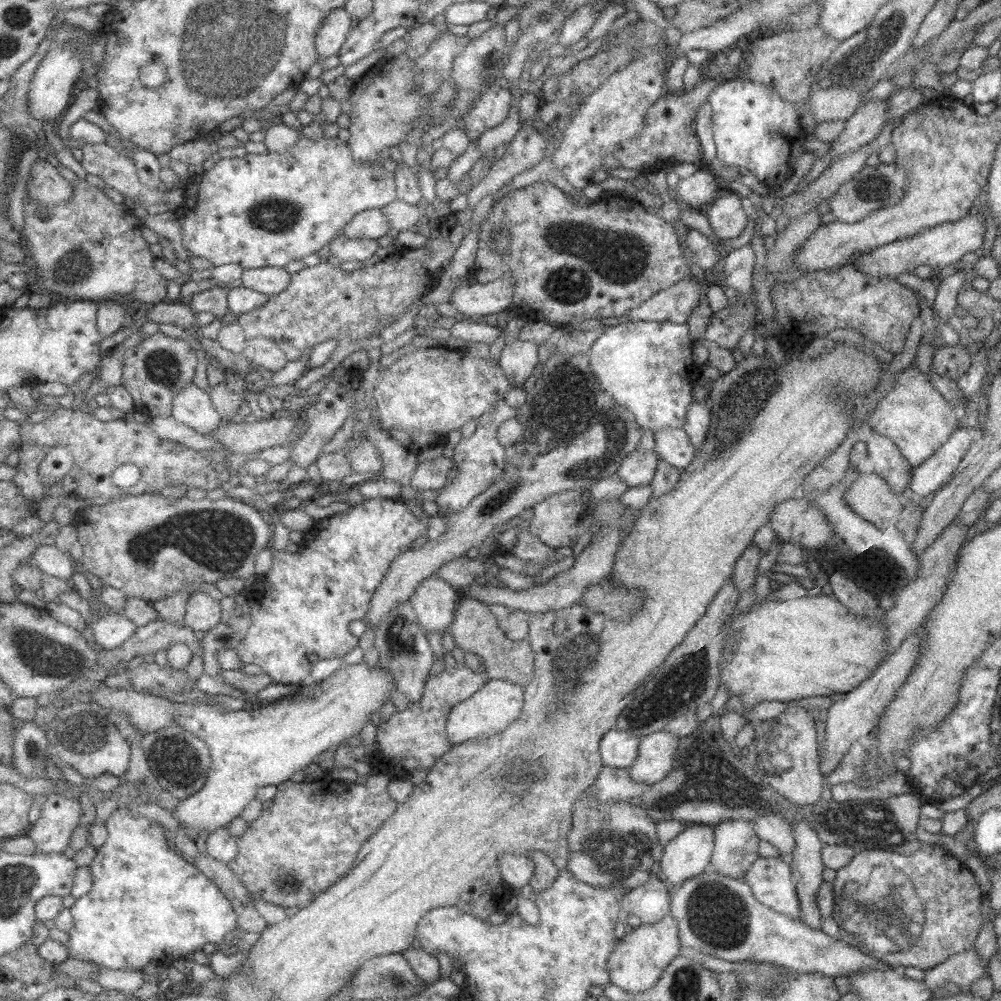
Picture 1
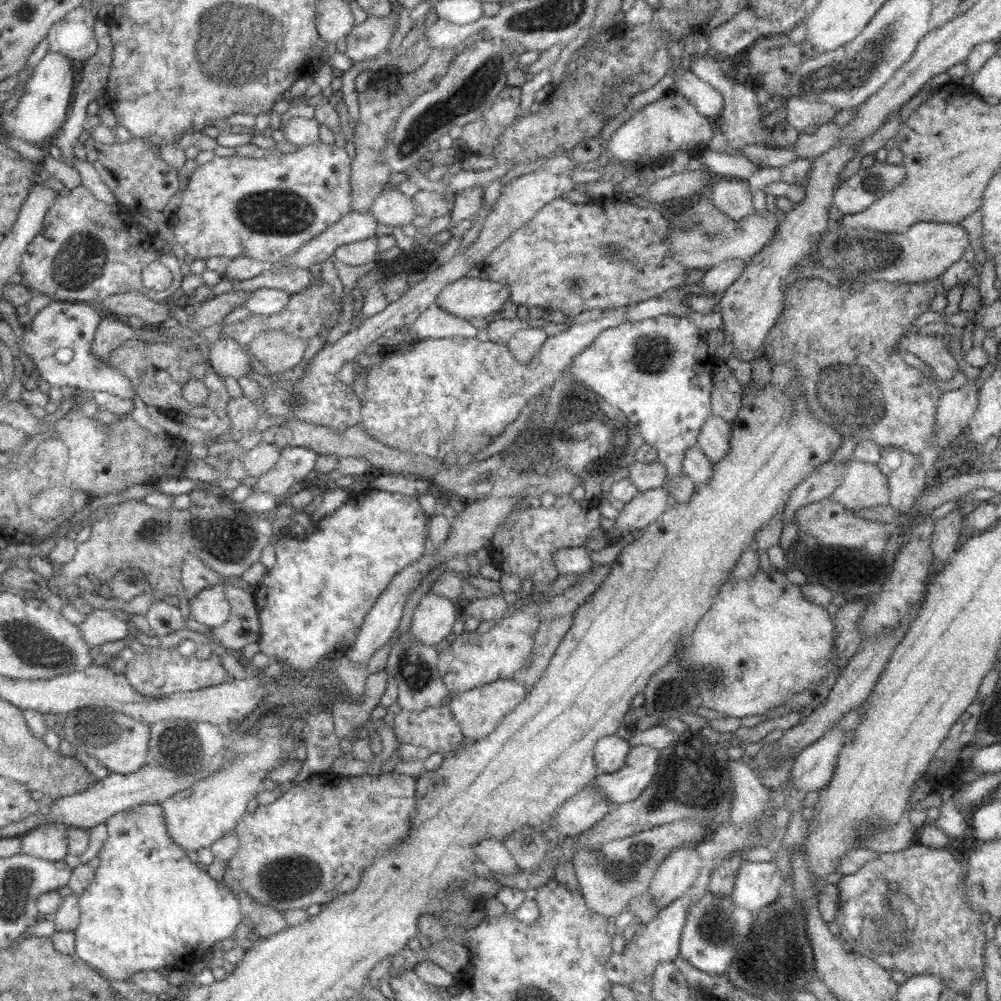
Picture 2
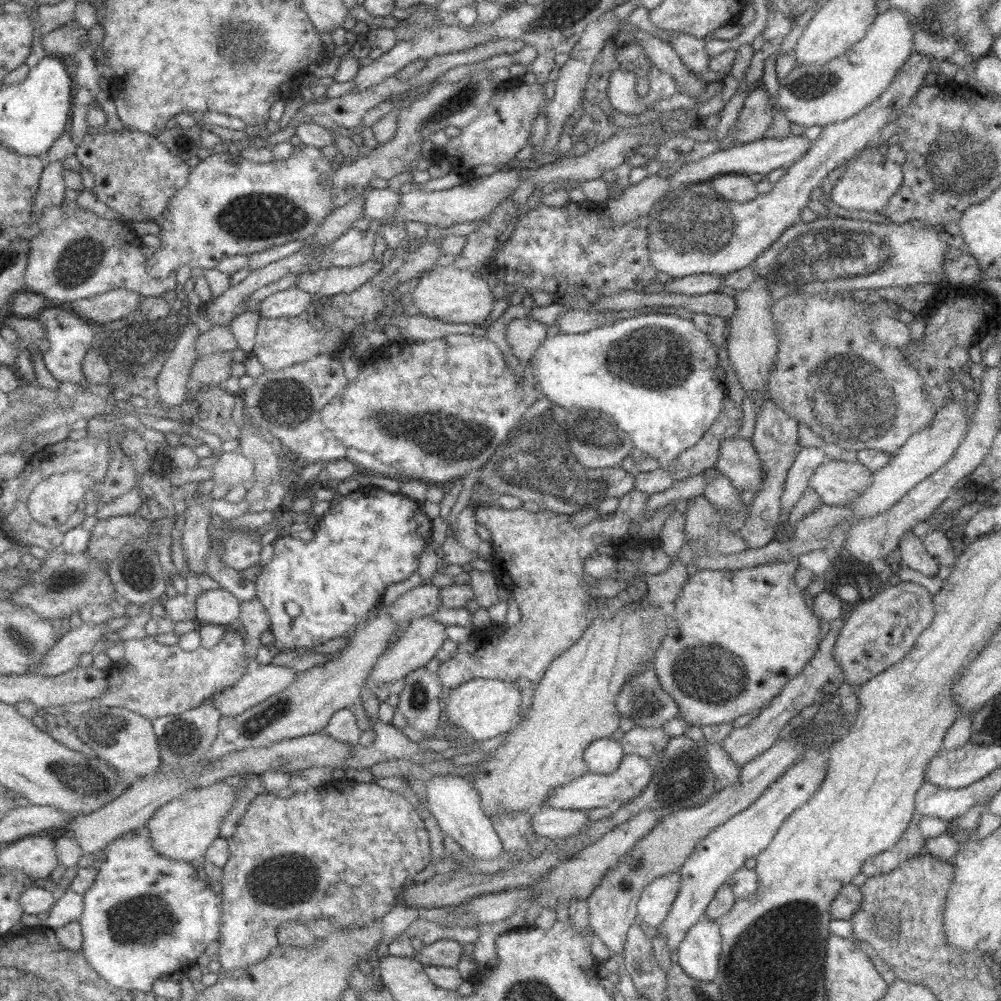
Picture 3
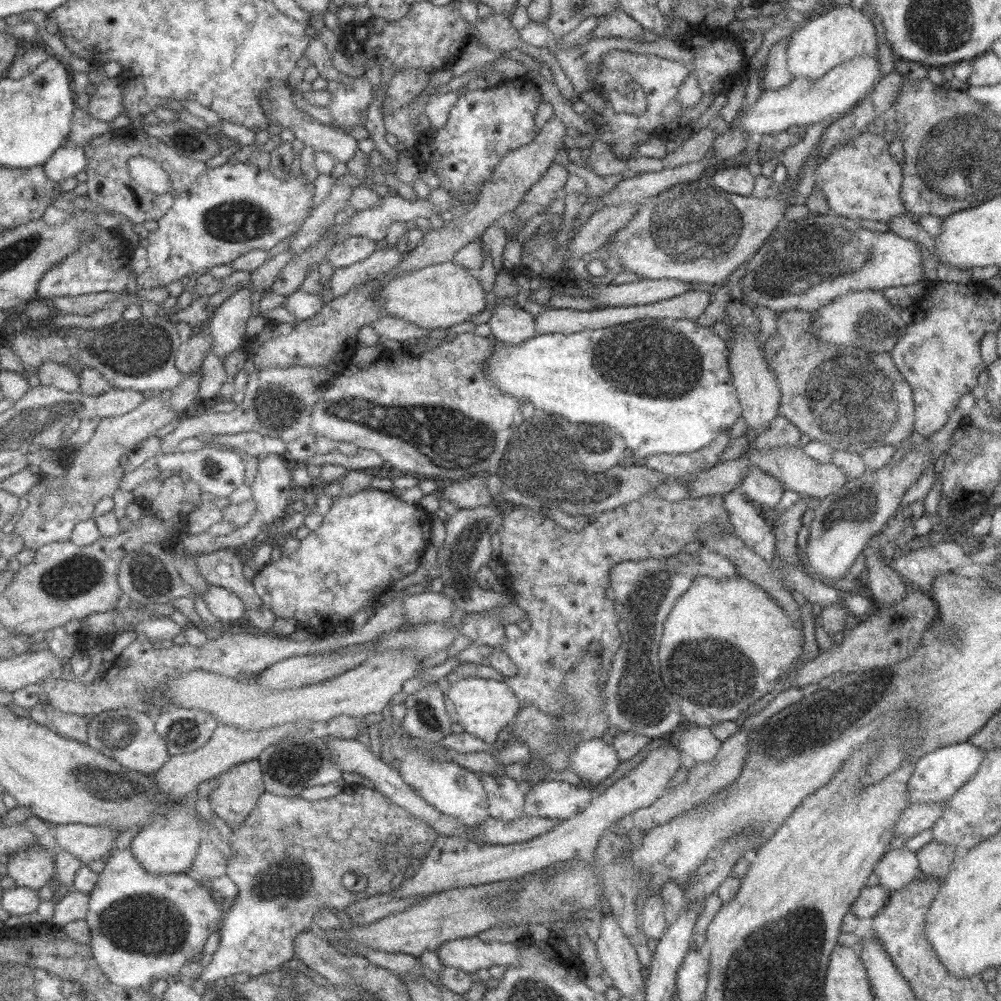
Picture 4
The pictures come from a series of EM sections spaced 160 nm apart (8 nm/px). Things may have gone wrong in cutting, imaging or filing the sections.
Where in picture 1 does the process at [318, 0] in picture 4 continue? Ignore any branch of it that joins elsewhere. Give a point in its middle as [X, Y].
[332, 35]

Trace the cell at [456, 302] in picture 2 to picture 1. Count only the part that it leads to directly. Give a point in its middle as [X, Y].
[494, 297]

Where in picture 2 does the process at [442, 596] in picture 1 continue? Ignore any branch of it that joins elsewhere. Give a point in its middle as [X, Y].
[433, 619]

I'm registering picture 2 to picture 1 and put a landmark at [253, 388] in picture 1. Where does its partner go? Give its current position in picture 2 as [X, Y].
[259, 384]

